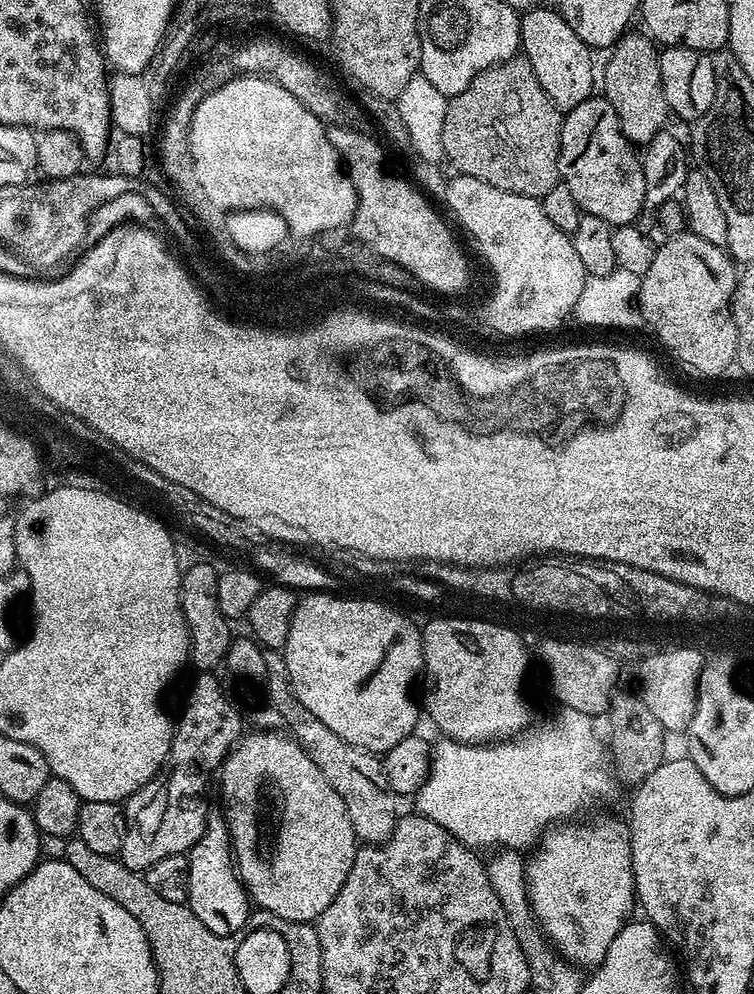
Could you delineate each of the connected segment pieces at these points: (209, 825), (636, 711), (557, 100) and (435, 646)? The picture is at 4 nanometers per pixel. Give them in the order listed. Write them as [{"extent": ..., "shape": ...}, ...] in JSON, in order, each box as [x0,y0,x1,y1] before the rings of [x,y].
[{"extent":[187,811,250,937],"shape":[[[209,811],[202,838],[187,852],[188,857],[188,898],[187,905],[192,909],[198,922],[206,930],[214,930],[219,936],[235,937],[236,931],[248,920],[250,897],[244,888],[232,854],[232,842],[228,825],[221,813]]]},{"extent":[610,692,666,786],"shape":[[[624,692],[613,695],[610,705],[610,717],[612,716],[612,744],[610,740],[610,764],[614,769],[614,775],[621,785],[632,784],[639,786],[643,780],[666,759],[664,753],[664,739],[666,733],[662,722],[654,718],[650,706],[646,706],[644,697],[639,694]]]},{"extent":[520,7,598,108],"shape":[[[555,7],[533,8],[520,16],[520,47],[523,59],[528,60],[534,70],[534,78],[538,78],[556,108],[573,108],[593,95],[595,88],[592,87],[598,84],[598,68],[592,65],[593,49],[574,34],[570,22],[566,22]]]},{"extent":[422,615,532,744],"shape":[[[437,615],[437,620],[432,620],[428,625],[423,625],[422,639],[424,641],[424,670],[422,673],[422,684],[424,680],[424,700],[422,696],[422,708],[438,727],[444,731],[443,735],[449,740],[458,740],[462,744],[487,744],[499,742],[514,736],[519,736],[529,727],[528,719],[532,712],[528,709],[528,700],[524,697],[524,679],[528,676],[528,648],[524,640],[519,636],[520,632],[515,628],[505,625],[496,625],[488,620],[467,621],[466,618],[446,618],[444,615]]]}]

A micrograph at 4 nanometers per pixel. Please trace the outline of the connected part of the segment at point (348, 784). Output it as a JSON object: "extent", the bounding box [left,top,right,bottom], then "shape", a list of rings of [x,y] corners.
{"extent":[264,651,398,846],"shape":[[[265,651],[264,657],[268,667],[267,703],[276,708],[278,714],[282,714],[284,728],[290,733],[292,739],[300,743],[302,750],[306,750],[306,754],[310,754],[310,762],[314,762],[314,766],[318,766],[318,770],[326,774],[326,782],[330,782],[330,786],[338,790],[342,802],[346,802],[346,810],[350,814],[350,822],[356,831],[357,841],[368,846],[383,844],[391,838],[396,828],[398,797],[390,790],[390,782],[386,782],[381,757],[375,752],[367,752],[365,748],[346,742],[346,738],[338,738],[338,734],[334,734],[334,730],[330,730],[326,722],[314,718],[314,714],[310,714],[306,706],[302,706],[300,699],[292,693],[286,662],[279,651]]]}

